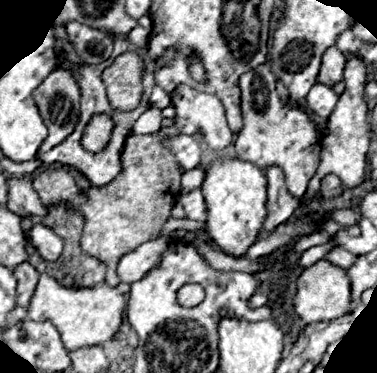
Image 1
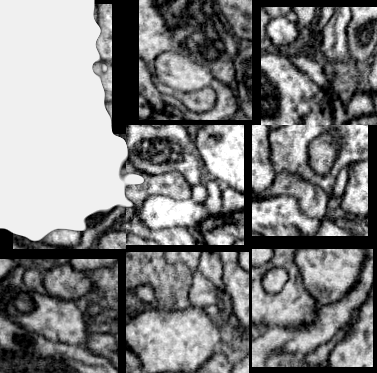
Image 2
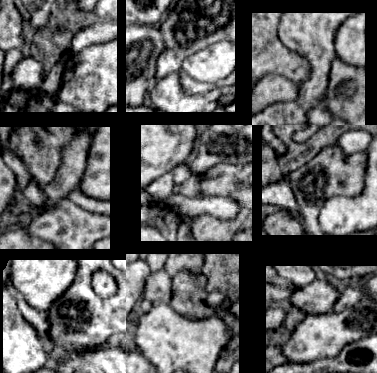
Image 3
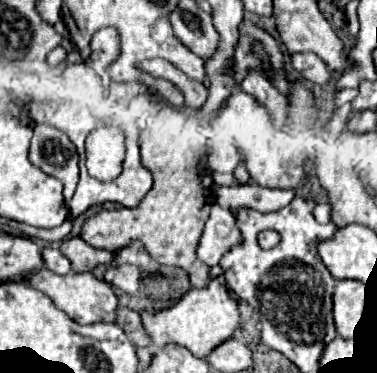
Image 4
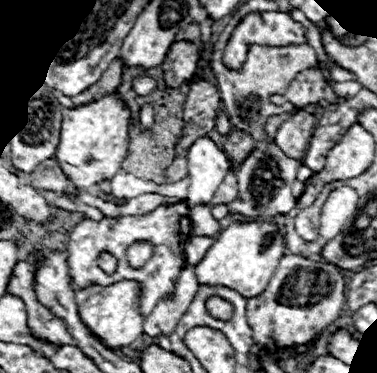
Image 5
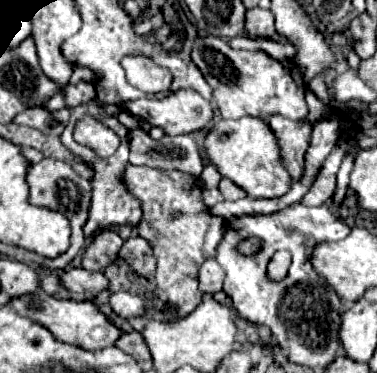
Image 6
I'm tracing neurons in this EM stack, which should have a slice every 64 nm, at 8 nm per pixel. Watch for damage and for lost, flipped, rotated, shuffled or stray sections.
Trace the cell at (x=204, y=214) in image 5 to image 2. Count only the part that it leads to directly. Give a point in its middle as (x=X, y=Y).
(x=214, y=197)

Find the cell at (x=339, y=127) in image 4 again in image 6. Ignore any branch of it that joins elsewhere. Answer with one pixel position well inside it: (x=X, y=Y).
(x=343, y=176)

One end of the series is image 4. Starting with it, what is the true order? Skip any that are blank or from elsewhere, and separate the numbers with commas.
4, 1, 6, 3, 2, 5

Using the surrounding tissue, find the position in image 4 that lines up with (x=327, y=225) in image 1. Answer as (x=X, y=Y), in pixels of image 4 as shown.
(x=326, y=102)

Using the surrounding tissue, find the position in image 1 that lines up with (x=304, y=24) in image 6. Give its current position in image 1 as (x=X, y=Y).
(x=353, y=124)

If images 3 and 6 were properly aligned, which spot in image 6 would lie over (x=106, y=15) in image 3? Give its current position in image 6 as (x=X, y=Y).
(x=260, y=27)

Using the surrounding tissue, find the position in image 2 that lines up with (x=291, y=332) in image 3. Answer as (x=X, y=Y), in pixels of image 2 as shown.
(x=94, y=322)

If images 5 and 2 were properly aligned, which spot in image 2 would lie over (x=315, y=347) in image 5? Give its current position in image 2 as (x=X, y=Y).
(x=316, y=71)

